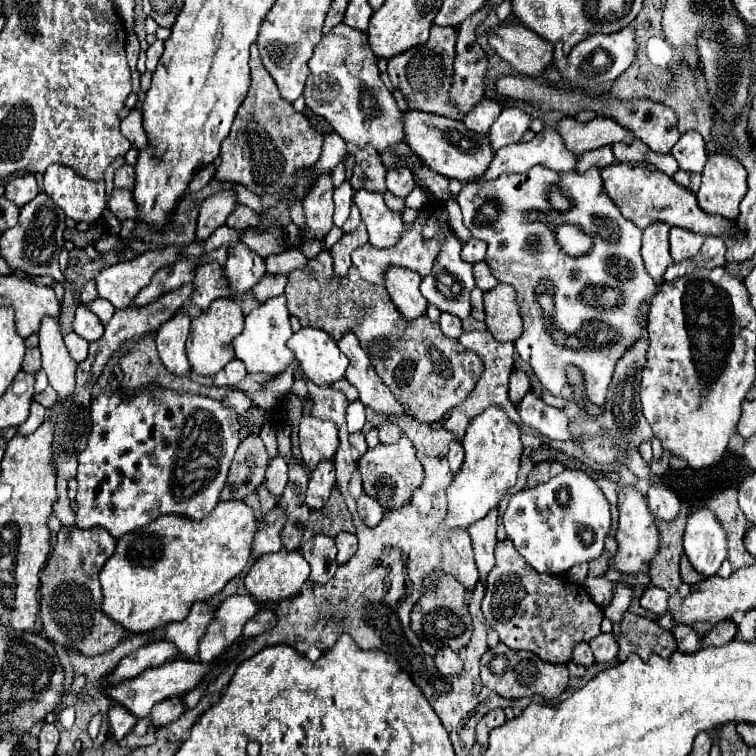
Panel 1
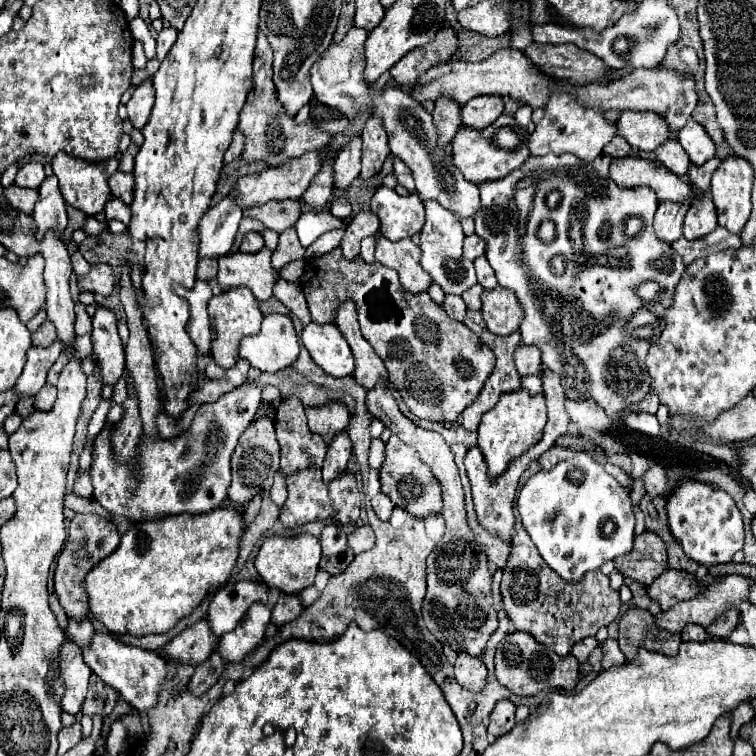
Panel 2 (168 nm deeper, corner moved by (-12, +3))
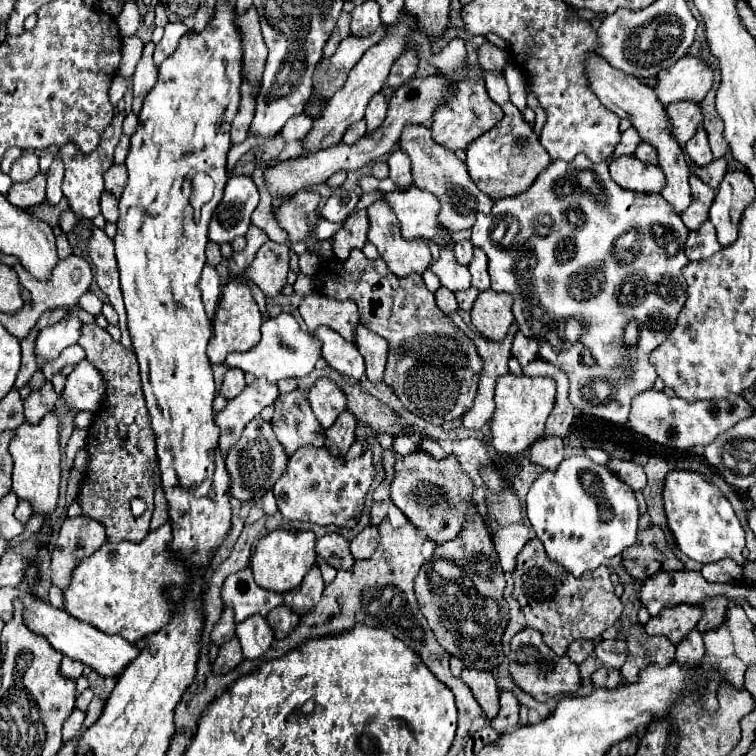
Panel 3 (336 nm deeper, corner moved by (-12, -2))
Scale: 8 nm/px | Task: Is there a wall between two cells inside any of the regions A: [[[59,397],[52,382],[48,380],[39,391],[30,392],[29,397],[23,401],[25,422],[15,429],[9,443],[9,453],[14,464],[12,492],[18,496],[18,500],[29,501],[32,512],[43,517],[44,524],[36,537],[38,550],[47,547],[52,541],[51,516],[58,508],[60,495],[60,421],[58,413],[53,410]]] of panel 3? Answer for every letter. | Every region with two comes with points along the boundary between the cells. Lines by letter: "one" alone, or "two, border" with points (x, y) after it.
A: two, border (52, 410), (34, 423), (25, 422)

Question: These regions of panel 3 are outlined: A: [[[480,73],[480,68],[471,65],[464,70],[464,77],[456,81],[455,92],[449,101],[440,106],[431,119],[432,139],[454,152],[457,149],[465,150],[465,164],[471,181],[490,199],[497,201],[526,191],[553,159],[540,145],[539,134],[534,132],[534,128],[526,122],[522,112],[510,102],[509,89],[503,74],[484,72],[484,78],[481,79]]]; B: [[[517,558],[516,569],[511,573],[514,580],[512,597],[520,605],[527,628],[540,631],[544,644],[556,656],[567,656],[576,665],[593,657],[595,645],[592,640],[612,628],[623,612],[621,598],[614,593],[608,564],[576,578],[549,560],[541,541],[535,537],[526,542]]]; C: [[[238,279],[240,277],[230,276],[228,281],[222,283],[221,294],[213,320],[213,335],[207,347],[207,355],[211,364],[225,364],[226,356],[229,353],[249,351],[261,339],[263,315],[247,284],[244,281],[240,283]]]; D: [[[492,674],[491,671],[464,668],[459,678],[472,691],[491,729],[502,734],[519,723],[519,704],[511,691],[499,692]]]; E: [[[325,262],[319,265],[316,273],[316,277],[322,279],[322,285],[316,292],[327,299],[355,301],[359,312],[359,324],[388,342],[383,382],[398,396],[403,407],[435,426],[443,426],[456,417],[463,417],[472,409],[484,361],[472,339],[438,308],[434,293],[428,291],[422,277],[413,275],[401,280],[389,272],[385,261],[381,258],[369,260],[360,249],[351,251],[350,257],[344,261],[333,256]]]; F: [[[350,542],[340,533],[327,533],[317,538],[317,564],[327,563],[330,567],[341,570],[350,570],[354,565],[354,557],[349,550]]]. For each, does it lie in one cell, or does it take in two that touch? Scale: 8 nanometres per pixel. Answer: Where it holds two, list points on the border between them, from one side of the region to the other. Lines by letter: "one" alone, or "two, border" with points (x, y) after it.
A: two, border (483, 79), (487, 93), (502, 110), (503, 114), (486, 132), (472, 140), (464, 149)
B: two, border (591, 640), (588, 638), (578, 638), (567, 648), (567, 655)
C: one
D: two, border (500, 692), (497, 712), (488, 721)
E: one
F: one

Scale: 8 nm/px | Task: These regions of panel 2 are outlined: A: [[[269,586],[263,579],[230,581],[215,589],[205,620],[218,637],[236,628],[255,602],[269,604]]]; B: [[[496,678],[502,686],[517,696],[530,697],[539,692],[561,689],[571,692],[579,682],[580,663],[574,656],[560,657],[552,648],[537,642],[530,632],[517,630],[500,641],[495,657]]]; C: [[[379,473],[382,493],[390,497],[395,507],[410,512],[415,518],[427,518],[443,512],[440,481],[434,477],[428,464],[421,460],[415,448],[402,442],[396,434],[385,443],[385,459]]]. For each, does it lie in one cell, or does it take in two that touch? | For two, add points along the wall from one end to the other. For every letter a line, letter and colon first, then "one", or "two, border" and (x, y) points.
A: one
B: one
C: one

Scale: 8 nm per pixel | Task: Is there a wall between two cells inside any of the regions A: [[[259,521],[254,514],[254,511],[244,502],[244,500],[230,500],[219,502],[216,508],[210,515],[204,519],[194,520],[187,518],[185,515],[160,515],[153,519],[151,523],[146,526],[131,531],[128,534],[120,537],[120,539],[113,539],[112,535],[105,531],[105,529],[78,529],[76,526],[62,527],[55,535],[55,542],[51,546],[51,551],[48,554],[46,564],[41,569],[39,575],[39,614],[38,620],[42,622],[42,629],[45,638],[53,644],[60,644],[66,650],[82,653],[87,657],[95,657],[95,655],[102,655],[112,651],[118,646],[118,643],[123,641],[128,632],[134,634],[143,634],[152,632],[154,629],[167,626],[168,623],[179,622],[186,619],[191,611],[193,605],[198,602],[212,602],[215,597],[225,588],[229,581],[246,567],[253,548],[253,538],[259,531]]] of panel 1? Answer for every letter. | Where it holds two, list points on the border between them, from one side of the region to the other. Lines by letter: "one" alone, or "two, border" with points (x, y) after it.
A: two, border (117, 539), (115, 549), (99, 570), (98, 580), (103, 596), (100, 609), (127, 632)

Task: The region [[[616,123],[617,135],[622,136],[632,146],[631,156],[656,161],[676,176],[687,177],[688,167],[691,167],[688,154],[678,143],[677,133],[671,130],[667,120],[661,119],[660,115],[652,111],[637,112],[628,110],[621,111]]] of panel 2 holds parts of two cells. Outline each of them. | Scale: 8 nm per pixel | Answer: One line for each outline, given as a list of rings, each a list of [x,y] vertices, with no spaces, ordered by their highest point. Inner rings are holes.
[[[621,111],[617,120],[617,135],[637,150],[654,151],[665,141],[677,139],[668,121],[652,111]]]
[[[671,139],[661,144],[654,151],[637,150],[633,148],[630,152],[631,156],[645,158],[647,160],[656,161],[662,166],[665,166],[670,172],[676,176],[687,177],[688,167],[691,163],[682,145],[677,139]]]

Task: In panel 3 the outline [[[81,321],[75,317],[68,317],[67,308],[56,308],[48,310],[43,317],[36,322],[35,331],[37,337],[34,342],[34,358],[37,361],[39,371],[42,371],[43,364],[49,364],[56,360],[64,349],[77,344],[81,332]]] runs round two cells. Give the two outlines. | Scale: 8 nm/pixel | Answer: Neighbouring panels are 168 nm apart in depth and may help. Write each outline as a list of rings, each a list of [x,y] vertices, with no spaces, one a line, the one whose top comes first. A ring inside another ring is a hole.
[[[56,308],[48,310],[43,314],[43,317],[36,322],[35,331],[40,332],[42,329],[52,327],[60,320],[65,320],[67,318],[67,308]]]
[[[67,317],[56,325],[37,332],[34,342],[34,358],[39,371],[43,364],[56,360],[64,349],[77,344],[81,332],[81,321],[75,317]]]

